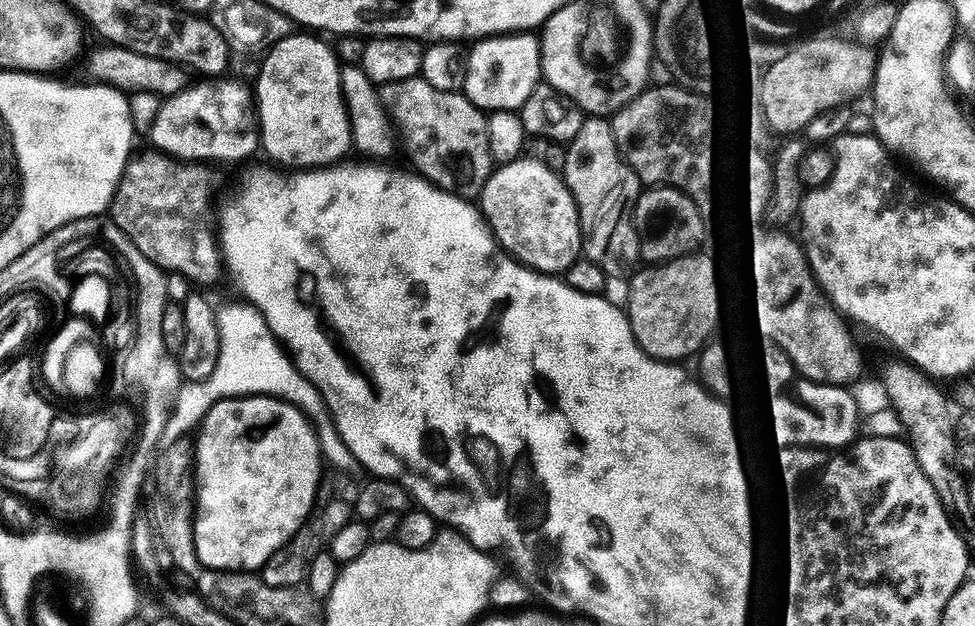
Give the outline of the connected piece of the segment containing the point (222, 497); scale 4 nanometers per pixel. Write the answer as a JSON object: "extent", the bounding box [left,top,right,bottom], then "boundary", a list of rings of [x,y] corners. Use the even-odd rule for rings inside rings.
{"extent":[193,394,322,570],"boundary":[[[257,394],[212,404],[198,425],[199,432],[200,438],[194,442],[194,478],[200,482],[200,493],[197,491],[194,496],[193,541],[197,558],[205,568],[213,570],[260,570],[285,547],[314,511],[322,465],[315,429],[308,417],[287,400]]]}

